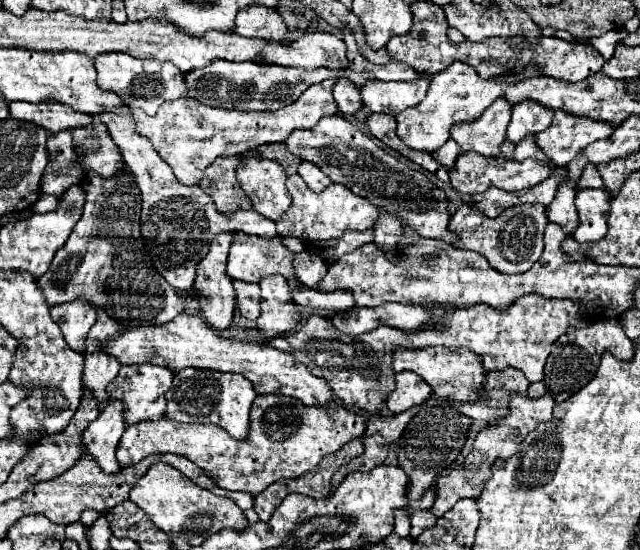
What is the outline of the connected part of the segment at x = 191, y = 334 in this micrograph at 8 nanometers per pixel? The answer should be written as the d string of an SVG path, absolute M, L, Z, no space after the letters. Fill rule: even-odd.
M179 314L167 324L151 324L139 328L127 328L117 338L111 338L101 344L103 352L113 356L121 366L133 364L157 364L179 372L187 366L191 368L211 368L221 372L237 372L253 382L257 394L285 394L301 400L307 406L323 406L333 402L333 390L325 378L313 376L303 364L295 362L289 352L275 350L269 344L255 342L237 342L217 334L201 316L197 314Z

